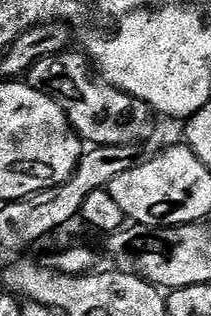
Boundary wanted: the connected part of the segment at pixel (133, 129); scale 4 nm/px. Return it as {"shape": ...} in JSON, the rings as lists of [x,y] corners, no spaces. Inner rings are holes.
{"shape":[[[66,50],[57,56],[45,56],[35,62],[27,73],[27,83],[53,97],[65,111],[66,118],[73,125],[73,131],[90,145],[137,146],[140,145],[140,140],[151,139],[155,119],[153,109],[131,94],[112,88],[94,75],[84,55],[72,56],[71,53],[72,51]]]}

